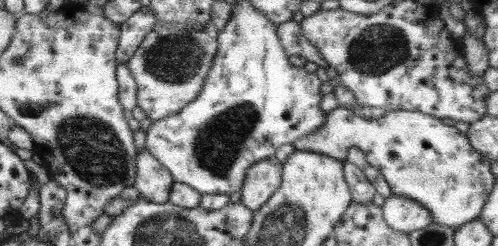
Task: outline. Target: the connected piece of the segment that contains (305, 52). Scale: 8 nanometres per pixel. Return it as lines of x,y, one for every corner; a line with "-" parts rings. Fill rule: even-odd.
292,19
277,25
279,40
288,56
300,56
308,62
315,62
319,67
327,69
329,64
322,58
315,46
304,34
300,24

